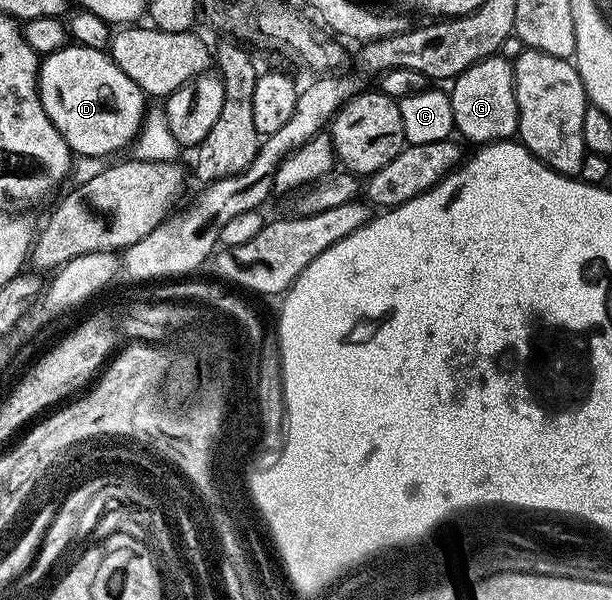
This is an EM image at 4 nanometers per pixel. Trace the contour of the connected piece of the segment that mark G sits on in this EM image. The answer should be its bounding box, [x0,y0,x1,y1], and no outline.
[448,54,517,145]

